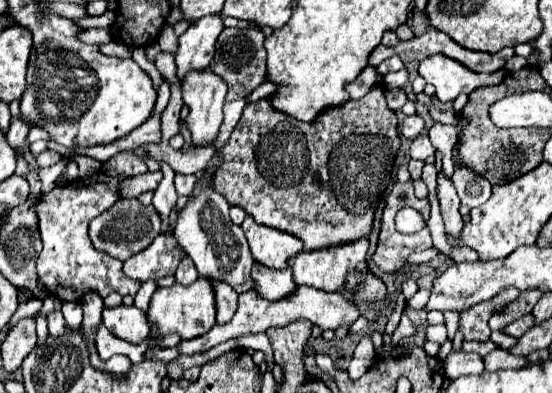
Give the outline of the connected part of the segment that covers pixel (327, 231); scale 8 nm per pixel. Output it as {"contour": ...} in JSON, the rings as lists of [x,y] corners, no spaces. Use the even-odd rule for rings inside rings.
{"contour":[[[374,86],[360,100],[348,100],[336,110],[326,110],[312,124],[272,110],[270,100],[264,98],[244,108],[240,124],[222,150],[224,164],[214,174],[214,190],[220,192],[230,206],[246,210],[258,224],[294,234],[304,242],[304,250],[348,244],[370,234],[376,206],[392,180],[390,172],[398,146],[398,118],[388,108],[382,86]]]}

